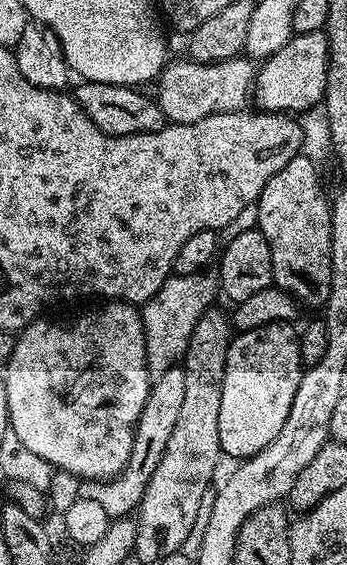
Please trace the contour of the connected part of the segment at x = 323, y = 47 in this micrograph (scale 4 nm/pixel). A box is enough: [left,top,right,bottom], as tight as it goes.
[252,32,330,115]

